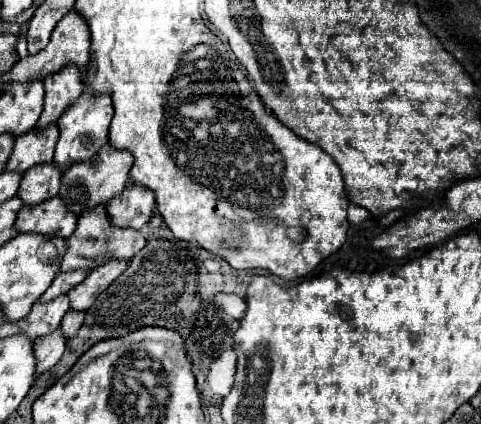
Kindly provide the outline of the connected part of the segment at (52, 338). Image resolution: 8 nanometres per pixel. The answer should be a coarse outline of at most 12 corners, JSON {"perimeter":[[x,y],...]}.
{"perimeter":[[56,330],[34,342],[36,376],[64,354],[64,336]]}

